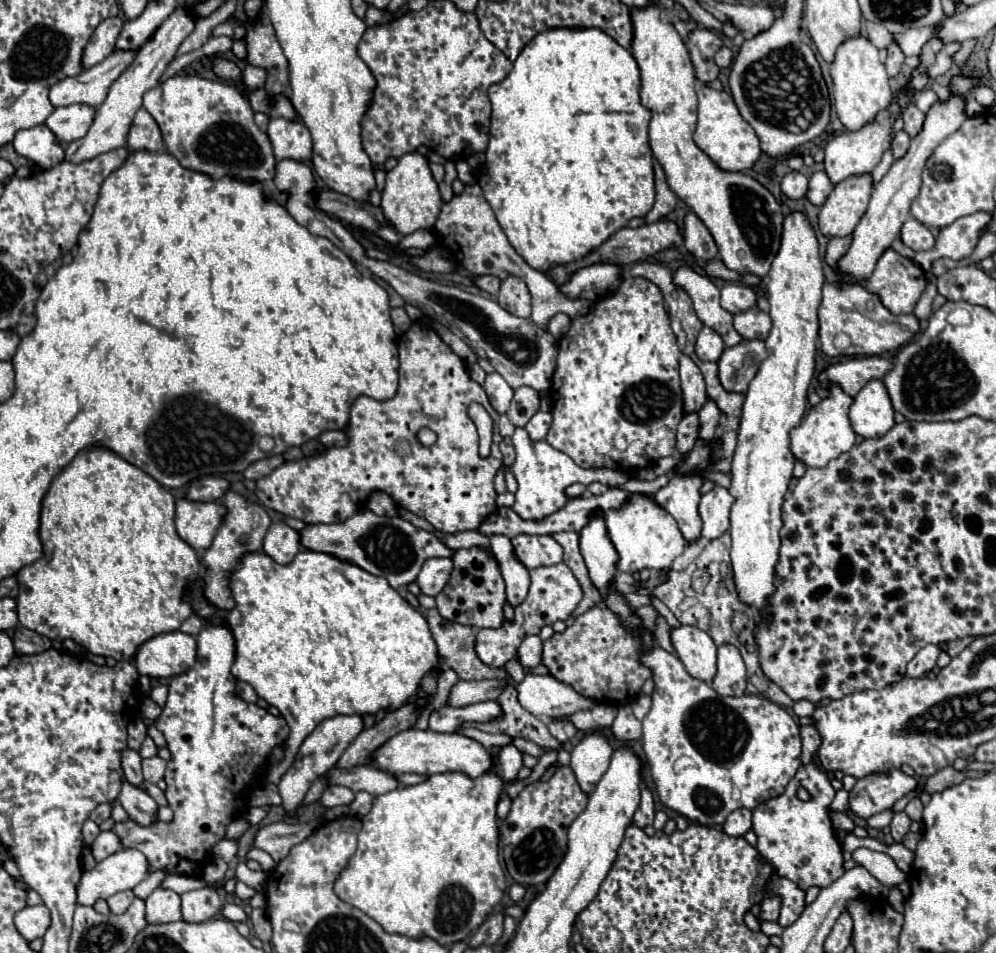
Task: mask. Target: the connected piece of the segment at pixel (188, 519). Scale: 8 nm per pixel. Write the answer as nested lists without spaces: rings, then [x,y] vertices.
[[[186,498],[176,502],[176,530],[194,550],[206,550],[212,544],[224,516],[226,508],[220,502],[192,502]]]

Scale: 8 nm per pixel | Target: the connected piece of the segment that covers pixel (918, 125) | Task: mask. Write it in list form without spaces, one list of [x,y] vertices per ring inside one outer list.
[[[908,104],[908,108],[904,110],[904,130],[908,132],[908,136],[916,136],[920,130],[922,130],[922,122],[924,122],[924,114],[914,106],[914,104]]]

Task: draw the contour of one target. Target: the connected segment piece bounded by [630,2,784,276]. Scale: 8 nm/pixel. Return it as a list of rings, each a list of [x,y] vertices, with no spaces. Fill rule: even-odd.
[[[652,2],[646,8],[632,8],[630,18],[634,30],[630,52],[640,68],[640,100],[652,110],[648,130],[650,148],[666,172],[670,190],[706,224],[726,268],[740,274],[752,272],[756,276],[766,276],[778,254],[782,236],[784,216],[780,204],[758,180],[742,172],[718,168],[710,156],[694,144],[692,134],[696,130],[698,108],[694,90],[696,76],[680,34],[672,24],[660,20],[660,6]],[[738,250],[744,252],[744,258],[738,256]]]

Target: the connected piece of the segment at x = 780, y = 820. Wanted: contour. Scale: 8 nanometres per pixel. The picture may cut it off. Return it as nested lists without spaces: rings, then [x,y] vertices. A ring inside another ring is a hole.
[[[808,764],[808,766],[800,766],[798,774],[790,780],[790,784],[786,786],[786,792],[778,798],[772,798],[770,802],[764,802],[762,806],[758,806],[754,810],[754,832],[758,836],[758,852],[772,862],[778,868],[778,876],[780,872],[780,852],[782,848],[792,848],[794,854],[798,854],[796,858],[796,868],[794,872],[786,872],[786,876],[790,876],[800,888],[810,888],[810,884],[806,884],[806,880],[814,880],[814,886],[828,886],[832,880],[838,880],[842,870],[844,870],[844,858],[842,858],[842,846],[836,840],[836,834],[832,830],[832,822],[830,822],[830,802],[834,800],[834,788],[830,786],[828,776],[818,770],[816,764]],[[800,786],[806,786],[806,790],[812,794],[810,802],[802,802],[796,792]]]

